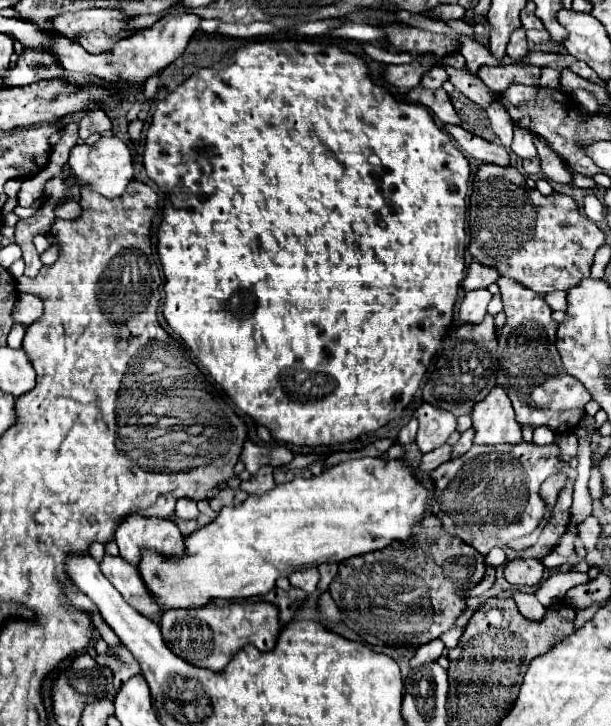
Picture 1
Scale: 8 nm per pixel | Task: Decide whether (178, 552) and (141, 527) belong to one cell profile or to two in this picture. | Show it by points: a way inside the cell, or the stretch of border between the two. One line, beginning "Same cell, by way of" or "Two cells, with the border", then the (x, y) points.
Same cell, by way of (174, 533), (141, 536)

